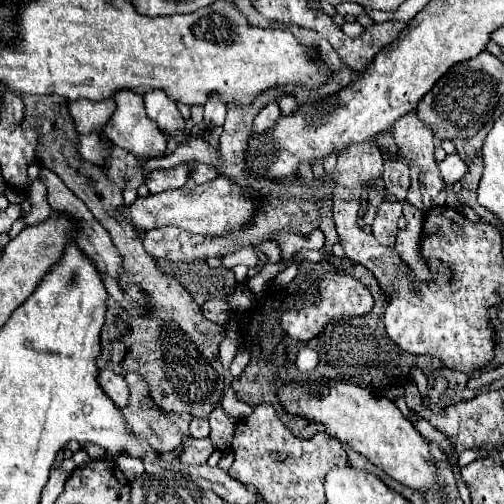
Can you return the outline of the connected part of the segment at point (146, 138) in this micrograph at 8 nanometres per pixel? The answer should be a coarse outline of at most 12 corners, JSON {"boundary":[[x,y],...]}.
{"boundary":[[113,94],[107,140],[135,156],[161,156],[165,134],[143,96]]}

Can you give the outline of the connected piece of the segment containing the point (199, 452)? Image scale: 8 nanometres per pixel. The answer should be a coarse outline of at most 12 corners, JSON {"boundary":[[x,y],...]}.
{"boundary":[[211,438],[187,440],[181,462],[203,464],[215,452]]}

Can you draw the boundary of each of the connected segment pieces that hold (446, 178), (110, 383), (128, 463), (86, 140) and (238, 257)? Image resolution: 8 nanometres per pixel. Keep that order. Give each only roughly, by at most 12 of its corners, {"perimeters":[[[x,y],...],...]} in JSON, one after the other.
{"perimeters":[[[457,154],[439,162],[445,184],[459,182],[467,168]],[[99,370],[99,386],[119,406],[127,406],[125,378]],[[120,455],[115,463],[127,480],[143,472],[143,462]],[[99,134],[79,136],[85,160],[105,164],[109,144]],[[253,246],[243,248],[221,259],[232,269],[246,265],[253,269],[262,264]]]}

